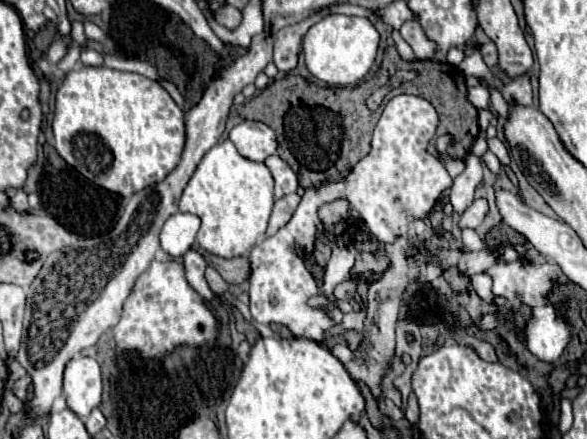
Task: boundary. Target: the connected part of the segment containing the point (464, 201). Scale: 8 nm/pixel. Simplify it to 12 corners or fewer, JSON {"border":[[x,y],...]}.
{"border":[[465,157],[467,169],[453,181],[449,203],[461,215],[483,179],[481,161]]}

